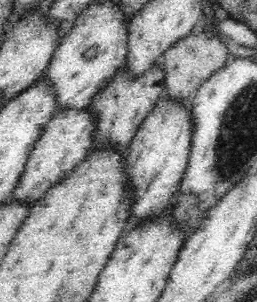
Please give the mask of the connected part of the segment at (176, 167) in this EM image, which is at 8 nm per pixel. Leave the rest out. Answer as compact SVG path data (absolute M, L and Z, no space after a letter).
M161 96L156 99L152 105L151 111L147 112L145 119L139 124L137 133L133 136L126 159L128 159L128 175L132 177L132 185L137 188L138 197L136 198L135 206L132 208L132 217L129 223L125 225L125 231L130 230L137 222L141 220L151 219L155 215L159 215L166 207L170 206L173 195L178 190L185 176L191 151L194 147L195 134L195 118L193 118L193 103L183 98L167 98Z

